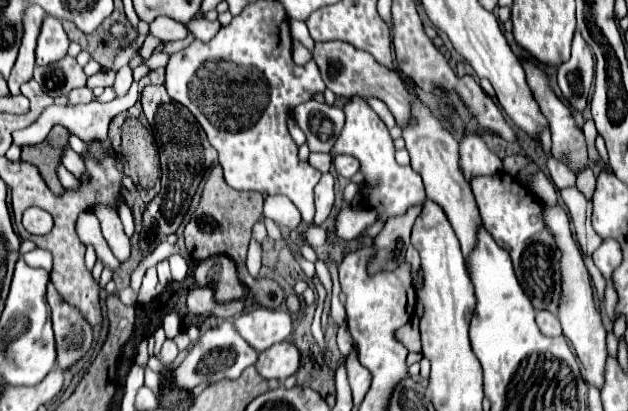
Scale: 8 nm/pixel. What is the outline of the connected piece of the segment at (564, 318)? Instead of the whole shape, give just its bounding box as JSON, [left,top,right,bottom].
[544,206,608,390]

